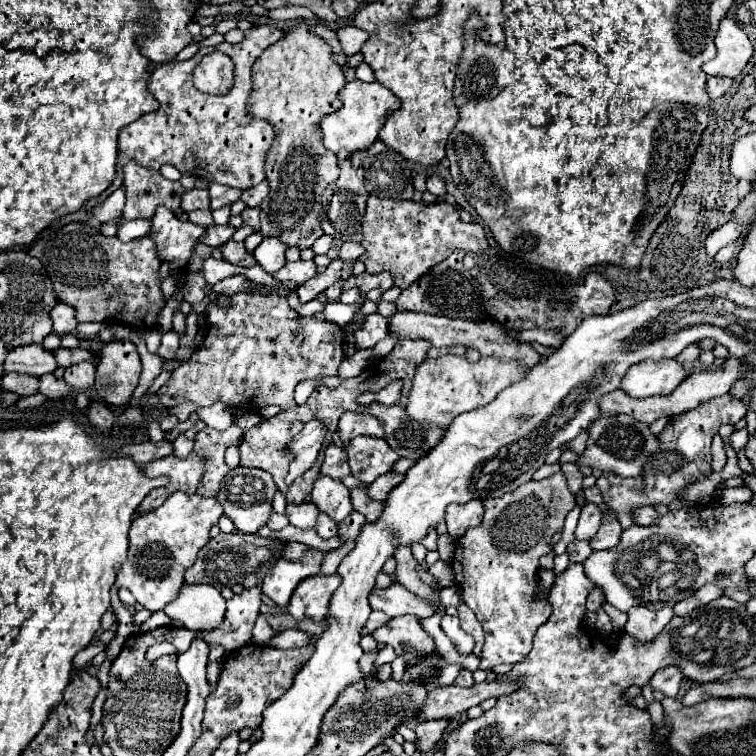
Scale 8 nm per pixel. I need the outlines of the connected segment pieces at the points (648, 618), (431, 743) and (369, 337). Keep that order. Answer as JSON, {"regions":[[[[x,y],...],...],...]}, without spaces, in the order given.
{"regions":[[[[635,606],[629,610],[629,620],[625,624],[625,632],[633,634],[639,640],[651,642],[673,618],[671,608],[661,608],[661,610],[651,610],[645,606]]],[[[437,720],[437,722],[423,722],[423,724],[417,724],[415,728],[415,734],[417,734],[417,740],[415,740],[415,746],[417,746],[417,752],[429,752],[433,750],[439,740],[443,738],[443,732],[445,728],[449,726],[449,720]]],[[[375,312],[365,318],[363,328],[355,334],[355,344],[357,348],[371,348],[385,336],[387,336],[387,318]]]]}

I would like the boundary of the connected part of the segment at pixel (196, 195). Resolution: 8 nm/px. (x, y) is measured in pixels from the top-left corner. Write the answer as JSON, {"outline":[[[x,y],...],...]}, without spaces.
{"outline":[[[191,190],[191,192],[185,192],[183,196],[183,202],[181,202],[181,210],[185,212],[191,212],[191,210],[205,210],[209,208],[211,204],[211,198],[209,198],[209,190]]]}

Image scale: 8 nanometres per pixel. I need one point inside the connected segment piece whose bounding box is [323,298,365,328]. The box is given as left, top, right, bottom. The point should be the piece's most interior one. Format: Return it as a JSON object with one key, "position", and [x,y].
{"position":[336,312]}

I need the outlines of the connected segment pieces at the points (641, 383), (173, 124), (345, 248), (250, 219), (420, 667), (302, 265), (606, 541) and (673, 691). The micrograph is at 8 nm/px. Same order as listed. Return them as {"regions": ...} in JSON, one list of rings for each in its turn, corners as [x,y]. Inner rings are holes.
{"regions":[[[[663,358],[659,362],[645,360],[629,368],[629,374],[625,376],[625,382],[621,384],[621,388],[633,398],[667,396],[685,378],[687,378],[687,372],[683,364],[677,362],[675,358]]],[[[259,24],[253,26],[249,32],[245,32],[243,42],[239,44],[229,44],[229,42],[221,42],[217,46],[209,46],[209,48],[201,48],[197,54],[185,62],[167,62],[157,66],[151,72],[149,78],[149,90],[151,94],[157,98],[159,108],[155,112],[143,114],[139,120],[127,124],[125,128],[121,128],[119,132],[119,150],[127,154],[127,158],[137,160],[141,166],[147,168],[155,168],[159,170],[161,164],[169,162],[173,164],[181,174],[193,174],[195,178],[205,178],[209,182],[219,182],[219,184],[227,184],[233,188],[253,188],[255,184],[265,180],[265,160],[267,160],[267,152],[273,144],[273,126],[269,122],[259,122],[259,118],[251,116],[247,110],[247,100],[251,96],[253,90],[253,82],[251,82],[251,68],[255,64],[255,60],[259,58],[259,54],[273,42],[277,42],[283,36],[281,30],[267,26],[267,24]],[[215,50],[225,52],[233,62],[235,62],[235,84],[231,88],[229,94],[225,96],[211,96],[211,94],[203,94],[199,92],[192,82],[192,73],[197,64],[202,60],[203,56]]],[[[345,242],[339,250],[339,258],[343,262],[355,262],[365,252],[365,246],[361,242]]],[[[245,208],[243,212],[241,212],[241,218],[245,220],[245,224],[249,224],[253,230],[261,230],[261,226],[259,226],[259,214],[261,214],[261,210],[259,208]]],[[[433,650],[429,656],[419,658],[417,664],[407,664],[405,676],[415,684],[425,684],[427,690],[433,690],[433,680],[437,678],[441,664],[445,664],[443,656],[437,650]]],[[[297,260],[297,262],[287,262],[281,270],[277,270],[277,272],[273,274],[273,278],[279,280],[279,282],[293,280],[293,282],[303,284],[303,282],[307,282],[315,272],[317,272],[317,266],[315,266],[313,260],[309,260],[309,262]]],[[[603,512],[603,524],[601,524],[599,532],[589,540],[589,544],[591,544],[593,550],[607,550],[607,548],[613,548],[619,542],[619,536],[621,536],[619,522],[615,518],[609,518]]],[[[669,666],[665,670],[659,670],[651,680],[649,680],[649,686],[651,690],[657,690],[657,692],[663,692],[665,696],[677,696],[679,692],[679,686],[683,682],[683,674],[679,672],[679,668],[675,666]]]]}

